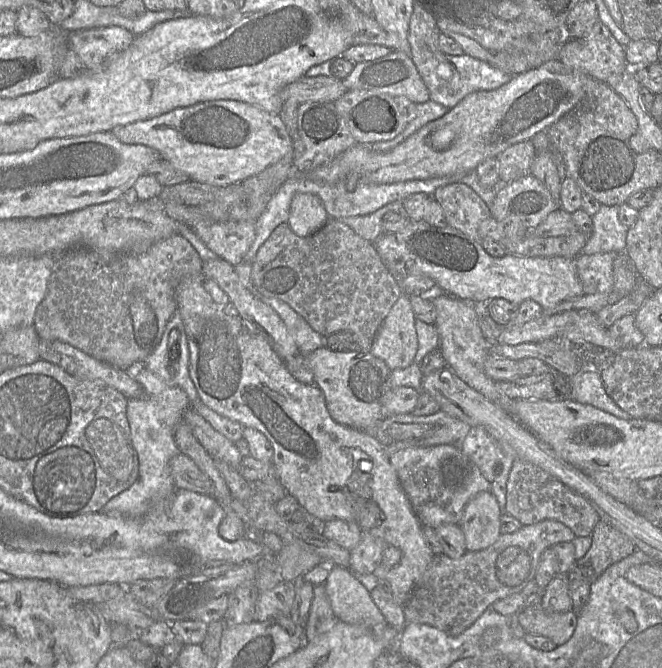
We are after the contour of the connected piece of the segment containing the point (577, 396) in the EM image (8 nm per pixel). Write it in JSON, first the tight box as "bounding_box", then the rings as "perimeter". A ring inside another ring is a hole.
{"bounding_box":[569,370,632,420],"perimeter":[[[598,370],[579,371],[569,377],[573,390],[571,400],[592,405],[620,419],[629,420],[632,418],[606,393]]]}

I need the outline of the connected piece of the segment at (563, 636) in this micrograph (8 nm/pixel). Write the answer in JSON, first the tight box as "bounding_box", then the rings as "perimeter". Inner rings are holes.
{"bounding_box":[518,603,578,646],"perimeter":[[[538,603],[524,606],[518,612],[518,621],[527,634],[547,637],[561,646],[572,637],[578,619],[573,611],[548,612]]]}

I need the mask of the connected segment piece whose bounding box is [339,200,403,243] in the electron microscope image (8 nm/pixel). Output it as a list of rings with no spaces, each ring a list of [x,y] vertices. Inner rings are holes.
[[[397,200],[385,205],[374,213],[363,216],[343,217],[339,218],[339,220],[348,225],[359,236],[373,243],[382,234],[384,215],[391,211],[401,211],[402,204],[403,200]]]

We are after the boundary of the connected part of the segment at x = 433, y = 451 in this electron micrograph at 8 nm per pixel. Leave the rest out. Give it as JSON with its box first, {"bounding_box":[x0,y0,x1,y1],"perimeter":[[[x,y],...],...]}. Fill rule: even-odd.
{"bounding_box":[390,444,491,529],"perimeter":[[[453,444],[405,448],[391,455],[390,462],[421,524],[433,529],[443,524],[459,524],[467,503],[479,492],[491,492],[491,484],[479,468]]]}

